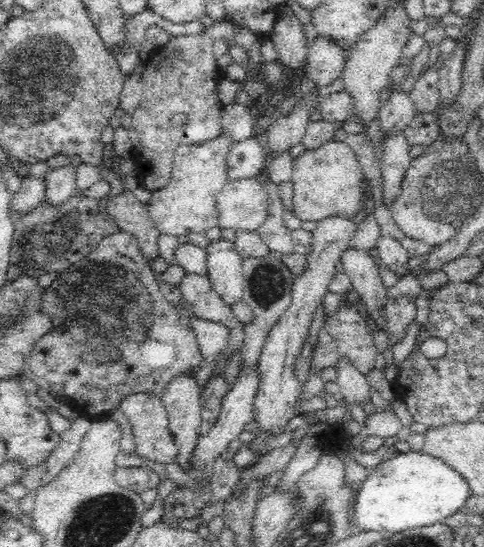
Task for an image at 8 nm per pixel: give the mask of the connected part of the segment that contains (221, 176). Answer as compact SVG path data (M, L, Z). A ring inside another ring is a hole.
M228 134L203 143L181 145L174 152L172 173L169 184L153 191L145 200L151 223L157 231L169 236L188 236L204 233L219 224L219 211L216 209L216 194L229 182L227 155L231 145Z

